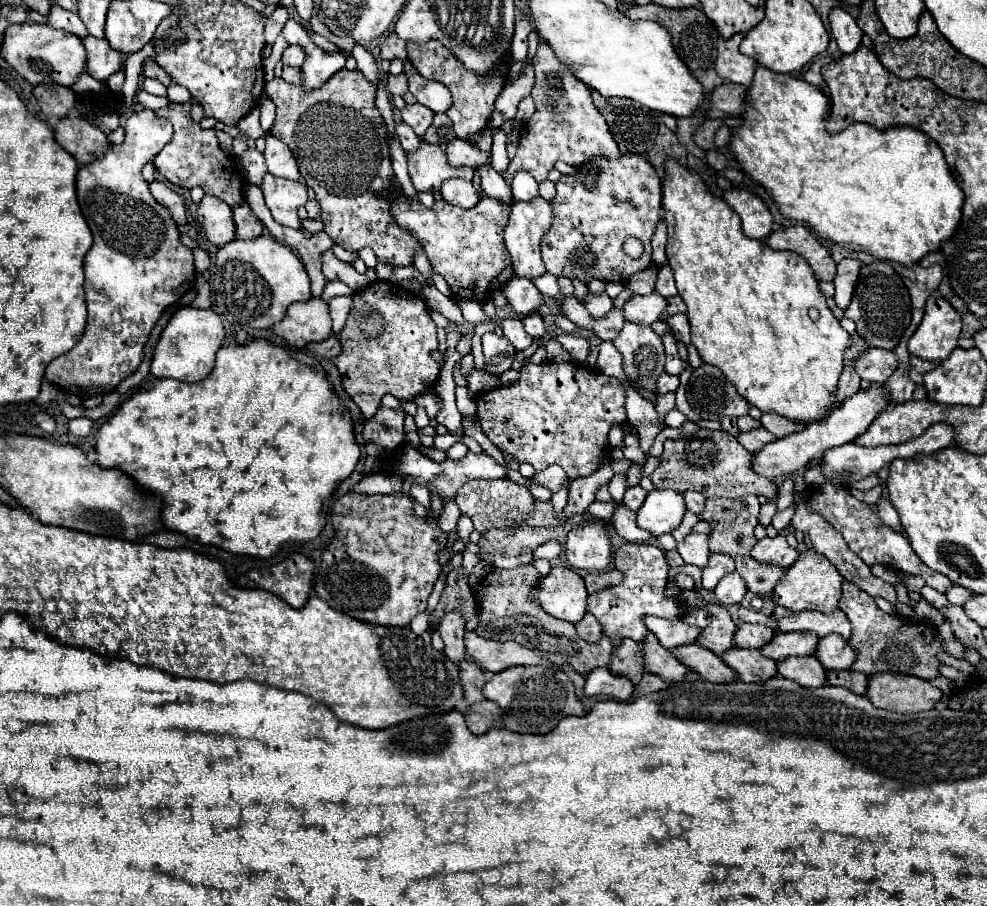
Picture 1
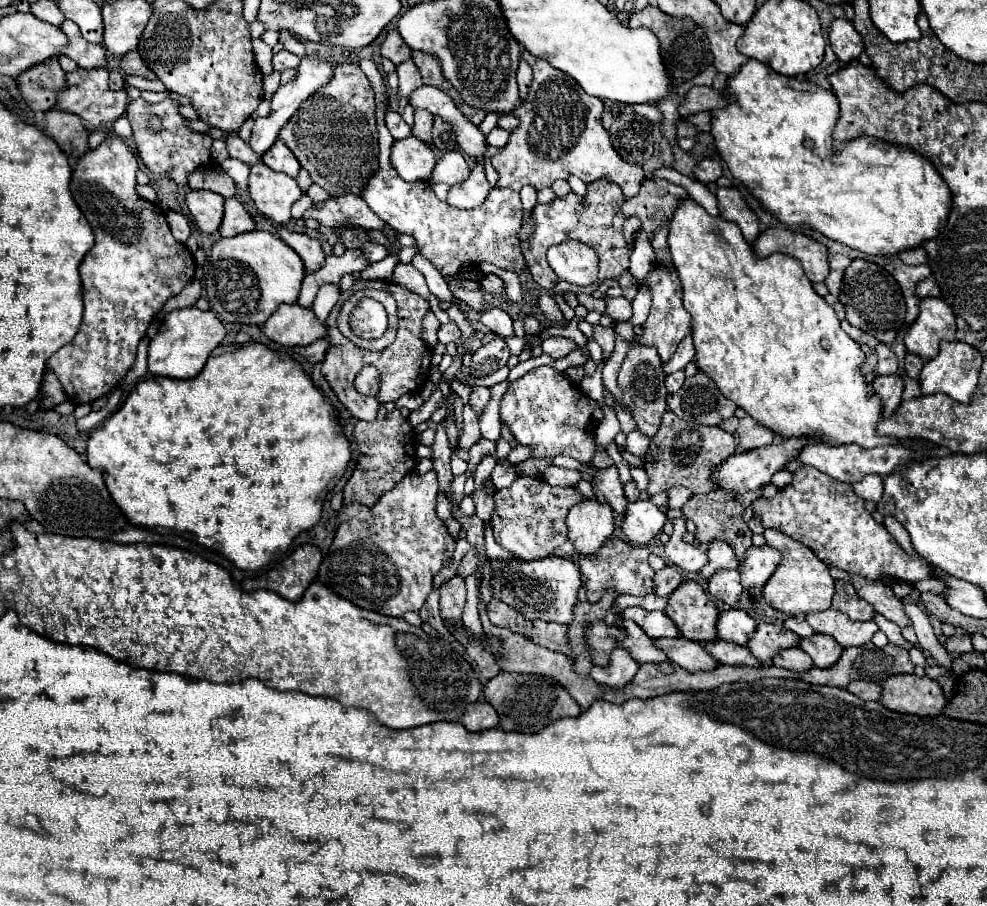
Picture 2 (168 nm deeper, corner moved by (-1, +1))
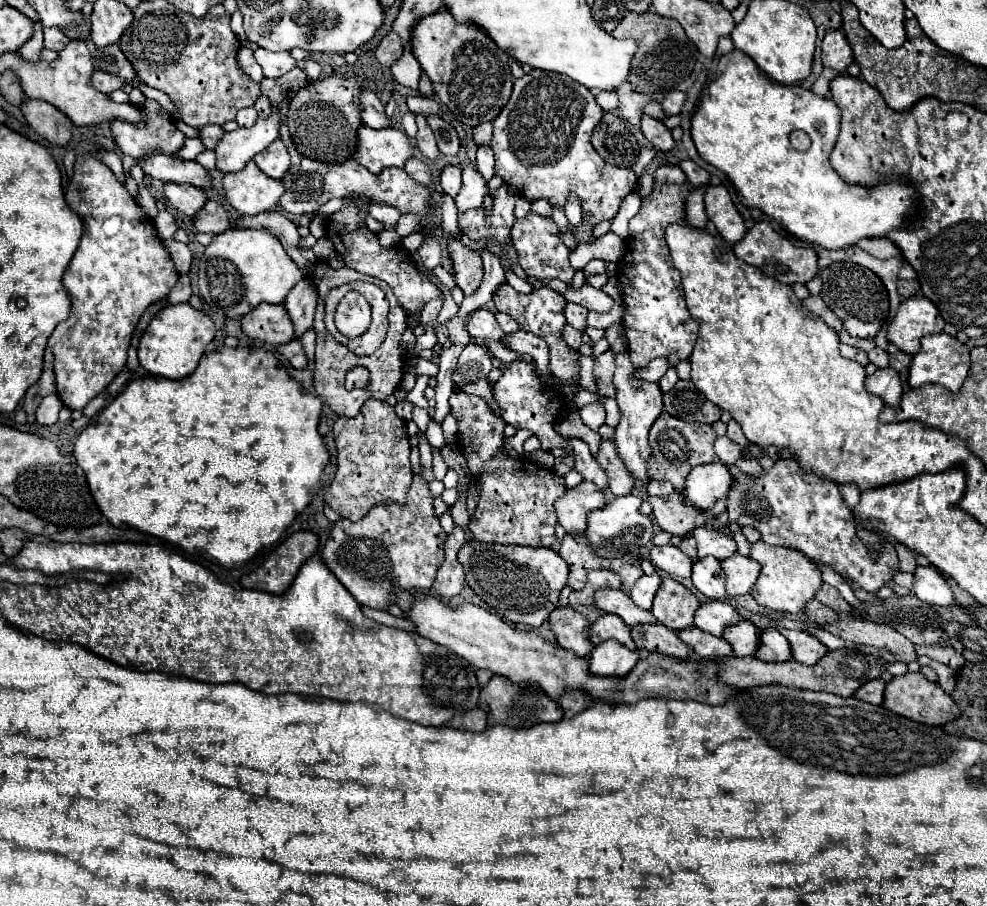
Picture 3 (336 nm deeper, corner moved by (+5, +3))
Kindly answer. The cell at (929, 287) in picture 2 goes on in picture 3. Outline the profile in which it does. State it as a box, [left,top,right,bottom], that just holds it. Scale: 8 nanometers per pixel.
[897,280,919,298]

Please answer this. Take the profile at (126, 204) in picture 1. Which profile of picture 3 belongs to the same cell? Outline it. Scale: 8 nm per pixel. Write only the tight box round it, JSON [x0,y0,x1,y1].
[49,154,179,410]

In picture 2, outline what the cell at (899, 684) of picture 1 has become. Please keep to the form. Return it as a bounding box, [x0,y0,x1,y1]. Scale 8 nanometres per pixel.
[879,674,945,716]

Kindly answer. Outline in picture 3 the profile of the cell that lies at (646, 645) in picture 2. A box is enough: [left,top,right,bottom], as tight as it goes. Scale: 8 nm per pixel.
[589,614,635,650]

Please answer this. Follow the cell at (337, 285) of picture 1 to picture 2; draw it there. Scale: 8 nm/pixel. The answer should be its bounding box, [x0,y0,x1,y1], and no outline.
[313,284,341,320]

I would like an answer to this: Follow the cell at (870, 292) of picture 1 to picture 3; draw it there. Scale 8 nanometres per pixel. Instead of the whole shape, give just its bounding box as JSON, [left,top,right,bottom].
[821,256,903,338]

